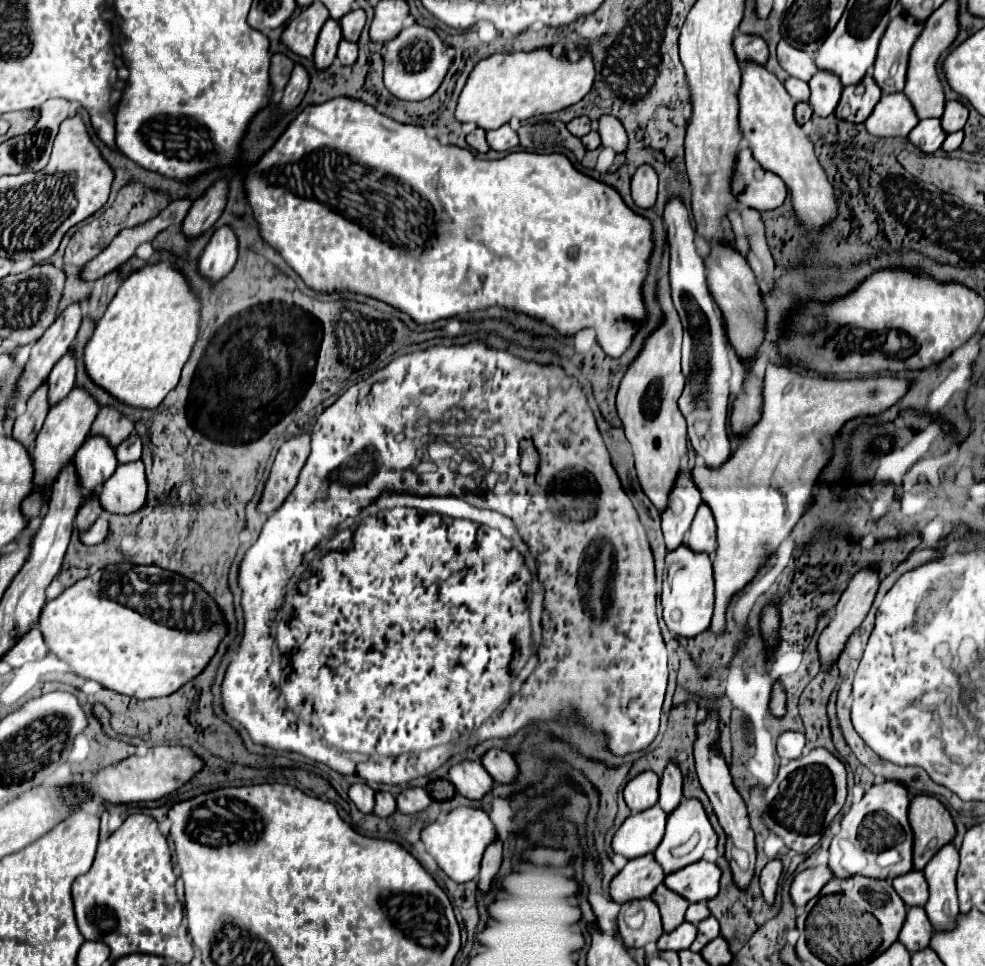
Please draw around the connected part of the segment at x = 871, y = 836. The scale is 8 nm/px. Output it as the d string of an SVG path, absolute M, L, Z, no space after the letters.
M882 782L874 784L858 804L852 804L852 808L842 818L840 834L836 834L830 844L828 868L832 870L832 876L848 878L860 874L868 878L880 878L880 870L886 868L886 864L882 866L878 858L890 848L898 850L898 862L912 860L912 830L908 824L908 802L910 798L902 784Z

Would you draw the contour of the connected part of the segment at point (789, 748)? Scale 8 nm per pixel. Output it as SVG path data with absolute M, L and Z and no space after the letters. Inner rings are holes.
M782 732L778 736L778 756L782 760L792 760L802 754L804 748L804 734L802 732Z

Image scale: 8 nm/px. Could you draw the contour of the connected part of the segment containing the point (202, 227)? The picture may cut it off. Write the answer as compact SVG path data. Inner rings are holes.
M220 180L200 200L192 204L182 222L182 234L188 240L198 238L200 234L204 234L208 228L214 226L214 222L218 220L218 216L226 206L226 192L228 192L226 188L228 188L226 182Z

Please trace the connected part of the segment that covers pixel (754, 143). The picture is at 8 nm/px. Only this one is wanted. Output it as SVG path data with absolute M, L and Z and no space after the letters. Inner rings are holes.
M752 60L744 66L742 72L738 104L740 104L738 126L744 142L752 150L754 158L762 164L762 168L768 168L770 172L778 174L784 180L784 184L790 188L794 210L798 218L804 222L804 226L814 228L830 222L836 216L834 190L822 166L818 164L818 158L814 154L814 144L794 120L796 104L786 92L784 84L772 72L768 72L764 66Z

